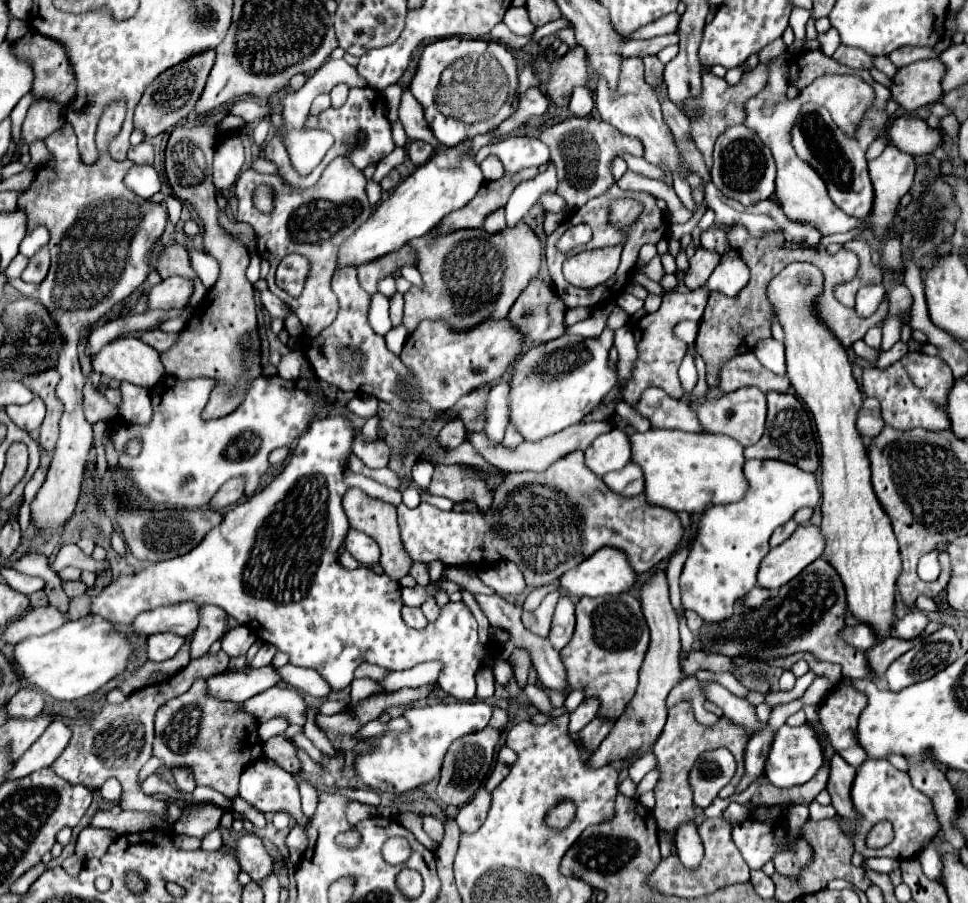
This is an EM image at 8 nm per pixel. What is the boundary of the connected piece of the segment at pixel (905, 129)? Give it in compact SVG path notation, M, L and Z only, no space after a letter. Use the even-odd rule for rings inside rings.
M901 116L891 120L883 134L889 136L889 144L899 146L911 156L931 156L937 148L943 146L941 132L937 128L929 128L917 116Z

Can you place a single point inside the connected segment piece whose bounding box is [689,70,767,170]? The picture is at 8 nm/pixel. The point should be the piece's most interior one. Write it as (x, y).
(721, 105)

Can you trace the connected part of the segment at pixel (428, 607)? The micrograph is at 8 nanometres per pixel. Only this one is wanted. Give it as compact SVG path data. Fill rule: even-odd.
M427 598L427 600L421 604L421 610L423 610L423 614L425 614L425 618L427 618L429 622L433 622L433 620L437 618L437 614L439 614L439 606L437 606L435 598Z

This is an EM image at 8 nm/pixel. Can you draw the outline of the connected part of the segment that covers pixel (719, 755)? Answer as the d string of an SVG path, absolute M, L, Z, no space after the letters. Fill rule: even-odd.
M719 748L709 752L709 760L701 760L699 768L689 772L689 784L693 788L693 802L699 808L707 808L717 792L729 784L735 776L735 758L729 750Z

